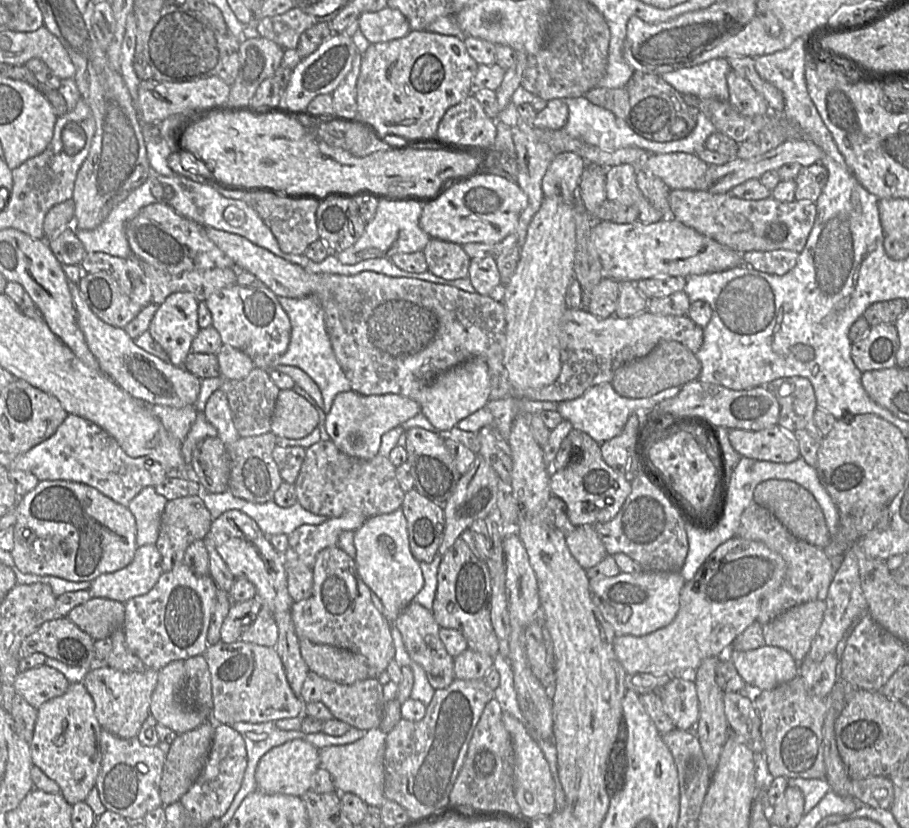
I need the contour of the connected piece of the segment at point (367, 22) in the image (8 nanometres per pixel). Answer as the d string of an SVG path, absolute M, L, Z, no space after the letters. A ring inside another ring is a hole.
M385 7L379 11L367 11L358 19L359 31L370 43L388 42L406 36L410 24L398 9Z

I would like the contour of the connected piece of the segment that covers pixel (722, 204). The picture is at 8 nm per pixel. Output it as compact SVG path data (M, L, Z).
M671 190L669 205L672 219L740 253L778 249L800 253L816 218L814 202L780 202L771 196L762 200L744 200L730 193Z

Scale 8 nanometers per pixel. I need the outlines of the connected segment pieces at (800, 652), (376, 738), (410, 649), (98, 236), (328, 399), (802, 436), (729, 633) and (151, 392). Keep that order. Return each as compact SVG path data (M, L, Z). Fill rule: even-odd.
M825 600L795 606L762 626L766 646L788 651L797 663L808 654L821 626L826 610Z
M379 727L366 731L359 740L344 744L327 746L319 750L320 767L327 770L339 793L350 792L359 796L368 806L381 807L385 802L384 753L386 736Z
M412 601L397 617L394 626L401 634L404 647L412 660L425 671L430 685L435 689L448 687L454 680L454 658L449 655L440 640L440 626L435 621L432 611Z
M149 178L131 191L95 229L75 228L74 233L82 242L86 253L103 252L123 259L130 258L133 253L125 234L126 223L145 206L163 201L157 200L151 193L151 187L157 182L155 178Z
M315 295L303 298L278 297L279 303L287 313L291 324L291 337L286 352L273 361L273 369L277 365L295 366L303 370L319 387L325 414L331 410L334 398L340 392L349 391L351 384L339 365L330 338L326 331L324 310Z
M792 376L775 379L765 387L775 396L780 405L778 425L789 436L794 436L800 457L810 466L816 467L818 449L824 436L817 428L813 418L817 403L811 382L805 377Z
M733 537L719 545L698 569L694 578L685 583L680 595L680 609L666 627L645 636L617 635L614 651L627 674L681 675L695 671L709 657L724 657L733 641L757 621L762 600L782 584L787 564L781 555L760 541Z
M69 281L69 289L76 320L87 346L97 359L100 371L111 378L124 391L147 405L182 408L195 405L201 388L201 379L183 367L163 362L156 356L138 347L124 328L111 326L99 319L83 299L78 284Z

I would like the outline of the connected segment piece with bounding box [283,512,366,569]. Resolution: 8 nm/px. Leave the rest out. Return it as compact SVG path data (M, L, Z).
M346 512L319 525L301 525L288 536L288 547L283 553L286 568L312 569L320 551L337 546L343 531L356 531L365 521L366 518L360 513Z

